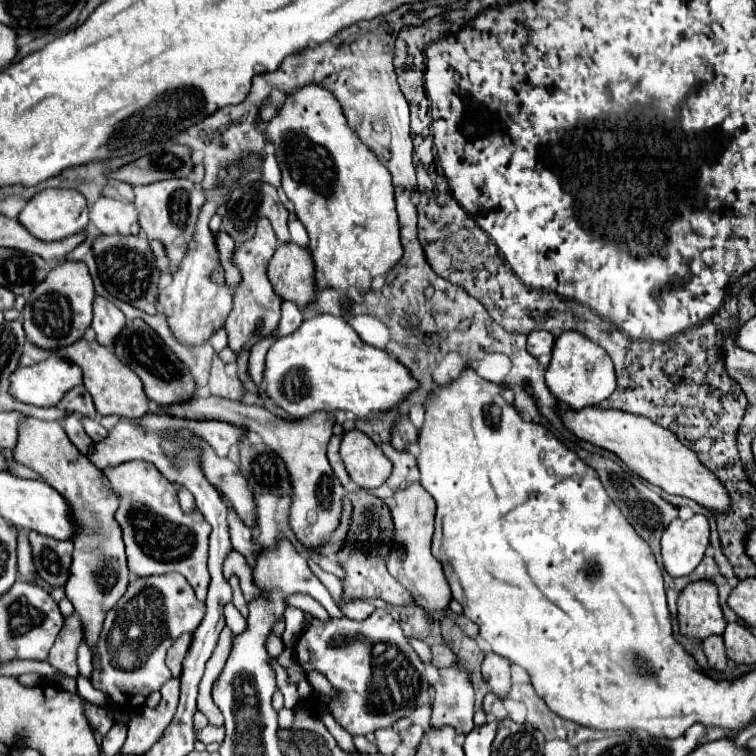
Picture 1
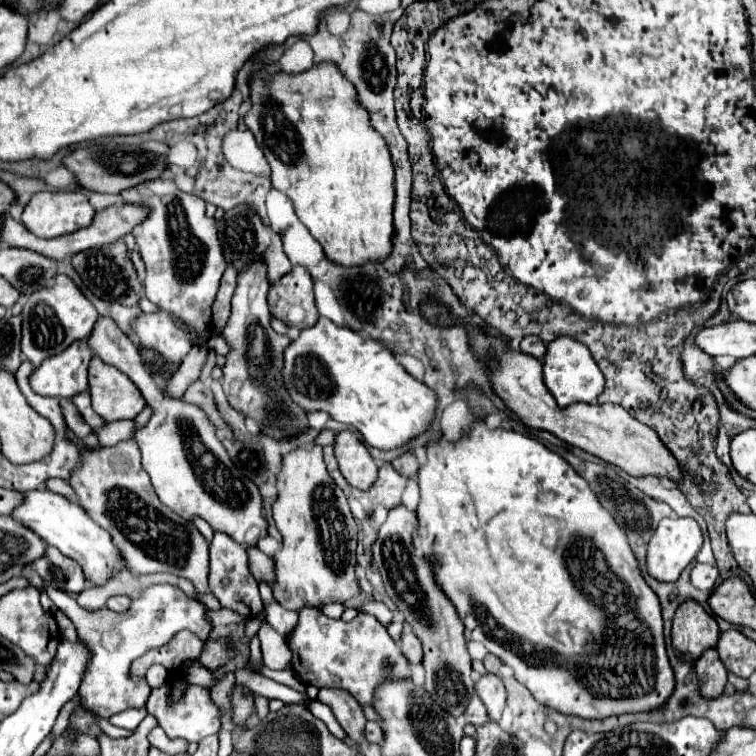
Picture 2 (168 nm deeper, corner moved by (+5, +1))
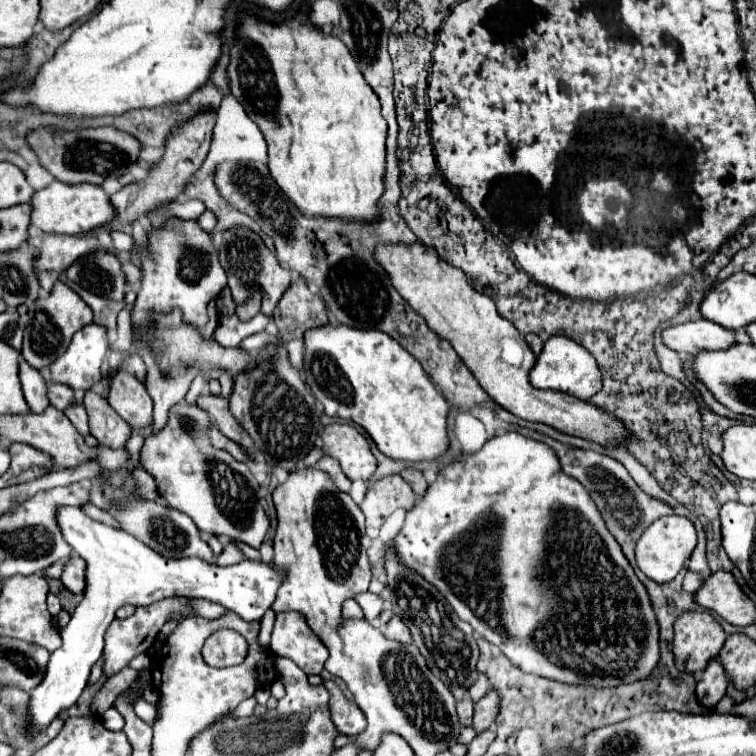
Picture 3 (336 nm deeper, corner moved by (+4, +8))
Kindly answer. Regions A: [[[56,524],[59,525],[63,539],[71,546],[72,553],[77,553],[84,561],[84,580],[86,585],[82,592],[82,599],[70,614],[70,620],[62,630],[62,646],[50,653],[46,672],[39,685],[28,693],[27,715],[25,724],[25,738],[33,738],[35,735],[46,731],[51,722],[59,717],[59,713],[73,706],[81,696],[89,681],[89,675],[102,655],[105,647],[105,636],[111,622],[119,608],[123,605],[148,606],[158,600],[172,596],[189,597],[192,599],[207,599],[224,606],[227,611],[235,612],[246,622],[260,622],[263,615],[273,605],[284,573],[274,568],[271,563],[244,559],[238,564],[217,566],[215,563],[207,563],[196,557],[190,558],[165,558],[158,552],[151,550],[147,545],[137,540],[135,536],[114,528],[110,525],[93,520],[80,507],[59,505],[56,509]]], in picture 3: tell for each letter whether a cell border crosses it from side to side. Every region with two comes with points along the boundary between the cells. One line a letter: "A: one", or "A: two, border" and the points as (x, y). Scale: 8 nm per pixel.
A: one

